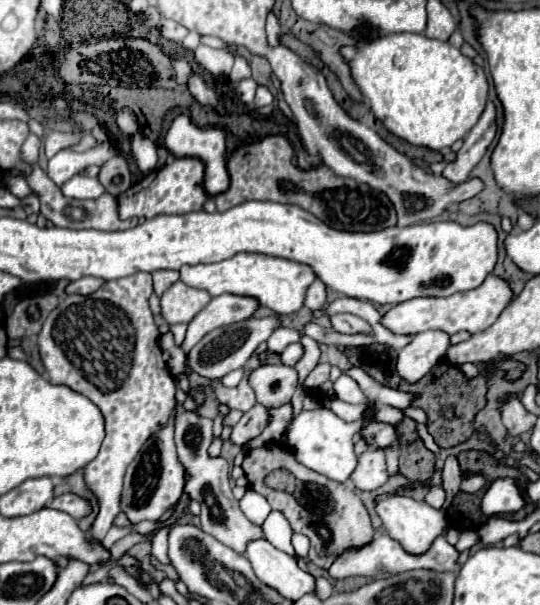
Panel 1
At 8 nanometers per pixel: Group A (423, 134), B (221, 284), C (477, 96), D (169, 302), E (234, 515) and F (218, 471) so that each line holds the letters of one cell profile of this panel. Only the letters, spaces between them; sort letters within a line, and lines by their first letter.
A C
B
D
E F

